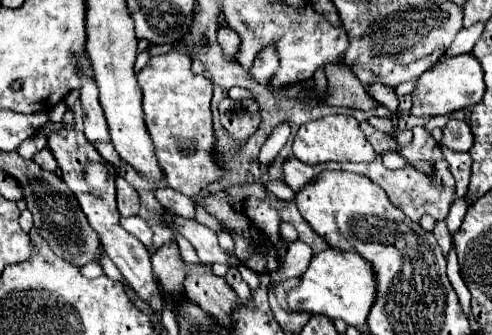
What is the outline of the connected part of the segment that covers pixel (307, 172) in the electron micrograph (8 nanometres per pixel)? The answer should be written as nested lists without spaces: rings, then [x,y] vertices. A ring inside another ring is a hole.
[[[294,155],[286,157],[286,161],[282,163],[284,181],[292,187],[294,193],[302,191],[312,179],[316,179],[326,169],[344,169],[344,171],[348,171],[348,165],[336,165],[336,163],[328,163],[328,165],[304,165]]]

